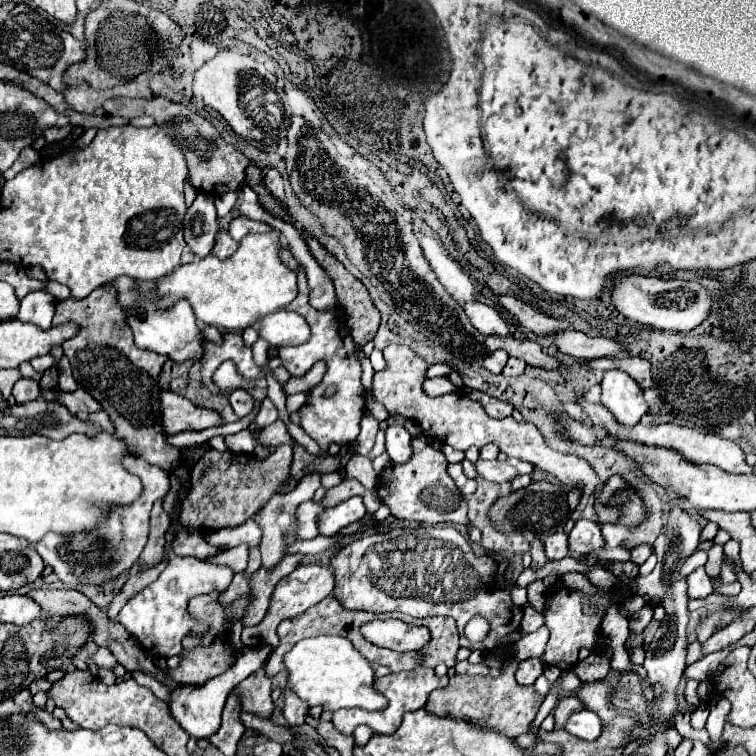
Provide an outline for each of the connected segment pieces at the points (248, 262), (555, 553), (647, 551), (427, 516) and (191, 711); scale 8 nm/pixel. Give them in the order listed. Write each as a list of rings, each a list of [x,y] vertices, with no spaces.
[[[276,229],[246,235],[232,257],[222,261],[208,255],[196,263],[180,265],[168,277],[158,279],[160,303],[168,307],[178,297],[186,297],[200,323],[214,325],[220,331],[244,331],[264,315],[284,309],[298,295],[298,271],[282,263],[282,249],[284,245]]]
[[[556,531],[552,535],[546,537],[544,545],[546,545],[546,557],[548,559],[562,559],[568,555],[568,547],[566,547],[566,533]]]
[[[638,545],[638,547],[632,547],[632,549],[630,549],[630,561],[640,565],[640,563],[644,563],[652,553],[654,553],[654,549],[652,549],[650,545]]]
[[[420,433],[412,441],[412,447],[414,447],[414,455],[408,463],[386,467],[378,477],[376,493],[380,495],[380,499],[390,507],[396,519],[406,519],[406,521],[416,521],[426,525],[438,525],[438,523],[466,525],[468,503],[458,491],[458,487],[454,485],[454,481],[446,475],[444,453],[434,449],[428,443],[428,437],[424,433]]]
[[[260,647],[260,649],[244,649],[244,653],[238,657],[238,661],[224,673],[218,675],[214,679],[210,679],[208,683],[194,687],[194,685],[184,685],[178,687],[176,691],[172,691],[172,699],[170,699],[170,709],[172,709],[172,717],[182,725],[182,729],[194,737],[194,739],[210,739],[218,729],[220,729],[220,715],[226,703],[226,697],[230,695],[230,691],[234,689],[236,683],[240,683],[242,679],[246,679],[250,673],[254,673],[260,665],[264,665],[264,661],[268,659],[268,655],[272,653],[272,647]]]

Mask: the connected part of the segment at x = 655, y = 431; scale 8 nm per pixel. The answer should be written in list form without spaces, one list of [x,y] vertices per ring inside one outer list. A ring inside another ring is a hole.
[[[578,397],[576,399],[578,405],[582,405],[582,411],[588,415],[588,419],[592,421],[594,427],[602,427],[606,429],[612,437],[616,439],[624,439],[624,441],[636,441],[636,443],[642,443],[642,445],[654,445],[654,447],[668,447],[668,449],[674,449],[678,451],[686,461],[690,463],[706,463],[706,465],[716,465],[720,467],[722,471],[728,471],[728,473],[752,473],[752,467],[744,463],[744,453],[742,449],[730,441],[730,439],[724,439],[716,433],[704,433],[704,431],[698,431],[698,429],[692,429],[692,427],[680,427],[680,425],[674,425],[674,423],[660,423],[660,425],[632,425],[632,427],[624,427],[622,423],[618,423],[612,413],[602,405],[602,403],[590,403],[586,401],[584,397]]]

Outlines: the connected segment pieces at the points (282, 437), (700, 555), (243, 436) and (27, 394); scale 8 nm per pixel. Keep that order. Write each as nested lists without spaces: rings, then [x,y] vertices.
[[[274,421],[272,425],[264,427],[260,433],[256,433],[256,439],[258,439],[258,443],[272,445],[272,447],[278,447],[282,443],[292,445],[292,437],[288,435],[288,429],[286,429],[284,421]]]
[[[704,549],[694,551],[694,553],[690,555],[690,559],[684,563],[684,569],[682,569],[684,575],[690,575],[690,573],[696,571],[698,567],[704,567],[706,561],[708,561],[708,551],[704,551]]]
[[[244,429],[236,435],[228,435],[226,437],[226,445],[230,451],[234,453],[252,453],[254,451],[254,437],[250,429]]]
[[[26,377],[18,379],[16,385],[14,385],[14,389],[12,389],[12,395],[14,395],[14,399],[16,399],[18,405],[36,399],[36,397],[40,395],[38,381],[34,381],[34,379],[26,379]]]

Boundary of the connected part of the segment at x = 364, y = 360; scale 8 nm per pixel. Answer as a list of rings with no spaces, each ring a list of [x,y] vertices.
[[[356,345],[356,353],[354,355],[362,363],[362,369],[364,369],[364,373],[362,373],[362,385],[364,385],[366,393],[370,393],[370,389],[372,389],[372,375],[374,375],[374,369],[370,365],[370,359],[362,353],[362,349],[358,345]]]

